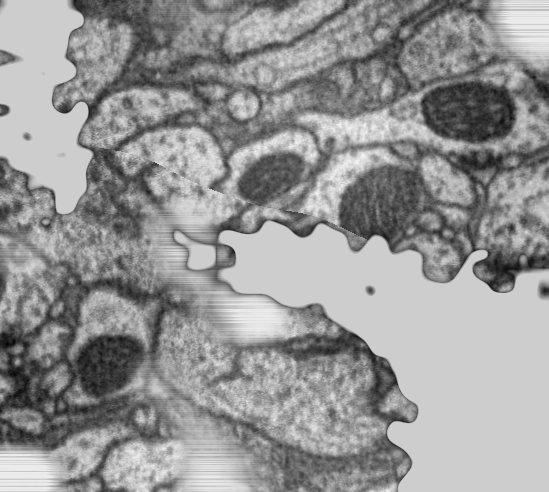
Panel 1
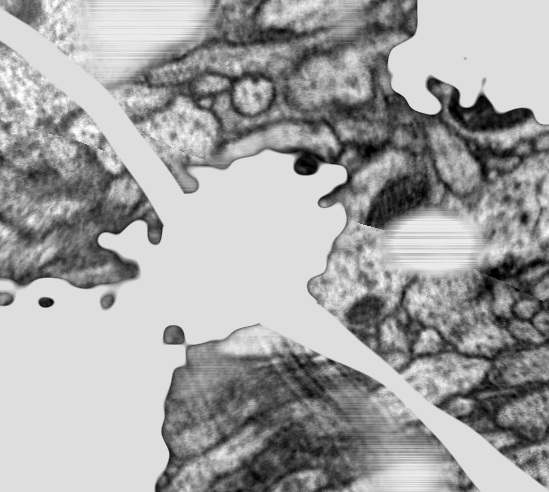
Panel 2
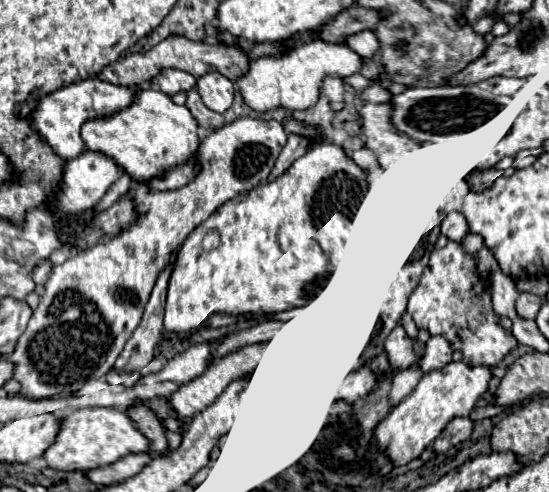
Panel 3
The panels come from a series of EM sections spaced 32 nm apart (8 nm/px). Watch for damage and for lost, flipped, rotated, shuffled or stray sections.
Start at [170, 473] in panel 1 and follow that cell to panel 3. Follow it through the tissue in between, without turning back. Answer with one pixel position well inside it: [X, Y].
[94, 435]

